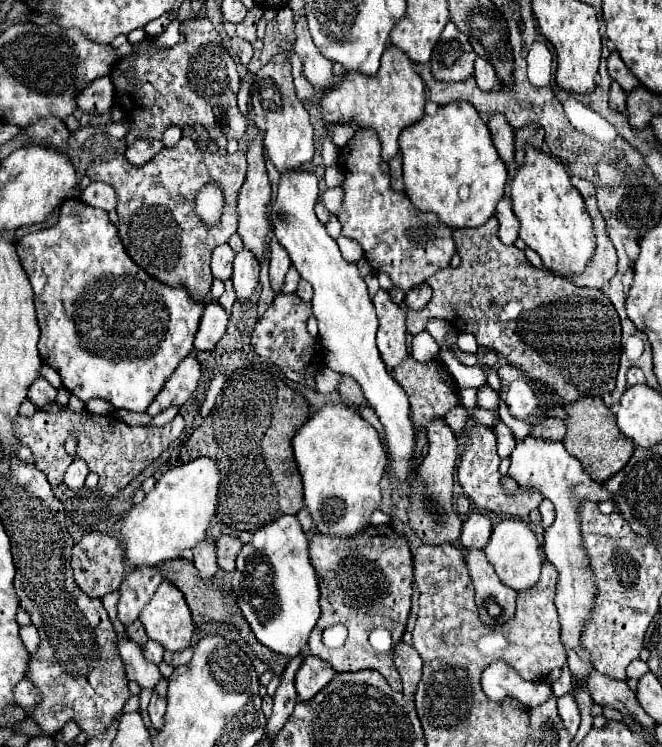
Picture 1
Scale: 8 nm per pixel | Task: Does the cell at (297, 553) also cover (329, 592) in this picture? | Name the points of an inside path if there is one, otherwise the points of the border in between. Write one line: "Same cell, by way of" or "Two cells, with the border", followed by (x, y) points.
Two cells, with the border (307, 649), (310, 635), (321, 615), (317, 573), (314, 567), (312, 567), (309, 558), (310, 537)

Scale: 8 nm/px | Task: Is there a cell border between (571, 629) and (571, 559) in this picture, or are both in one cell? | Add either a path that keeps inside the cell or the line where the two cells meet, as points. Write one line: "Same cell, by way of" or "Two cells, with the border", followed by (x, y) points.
Same cell, by way of (578, 588)

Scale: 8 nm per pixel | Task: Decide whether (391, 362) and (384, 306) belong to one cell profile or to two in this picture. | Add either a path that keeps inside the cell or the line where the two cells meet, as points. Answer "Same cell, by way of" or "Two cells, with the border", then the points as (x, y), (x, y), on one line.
Same cell, by way of (395, 358)

